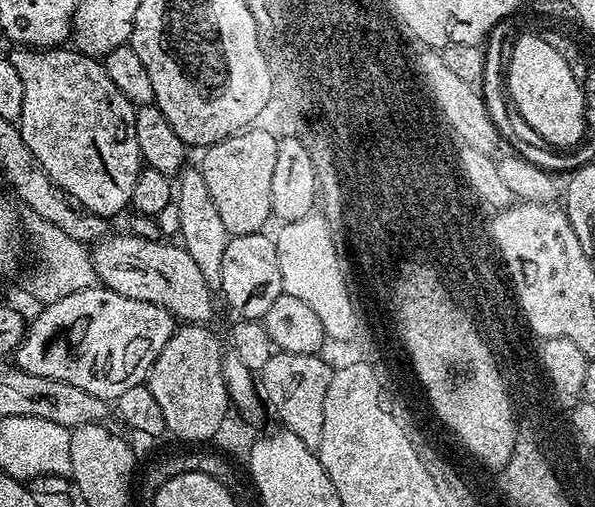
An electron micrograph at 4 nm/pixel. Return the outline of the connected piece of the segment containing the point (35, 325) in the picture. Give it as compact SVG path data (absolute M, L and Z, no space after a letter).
M104 286L67 294L40 311L16 348L17 367L27 374L71 382L106 402L116 402L130 386L146 383L159 350L167 346L175 331L175 318L163 306L115 294Z

